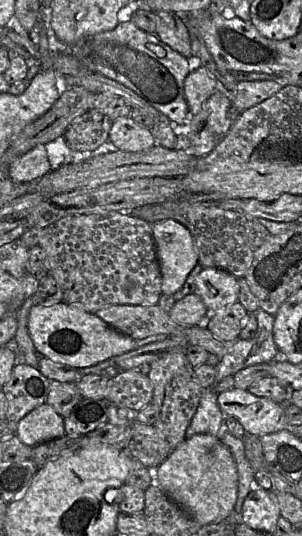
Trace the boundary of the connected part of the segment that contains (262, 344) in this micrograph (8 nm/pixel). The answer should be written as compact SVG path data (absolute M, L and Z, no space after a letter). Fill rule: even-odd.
M259 308L255 313L258 328L255 336L249 340L238 338L230 347L223 358L219 361L216 369L215 384L222 381L227 376L233 376L236 372L249 366L270 363L282 358L273 338L274 316Z

